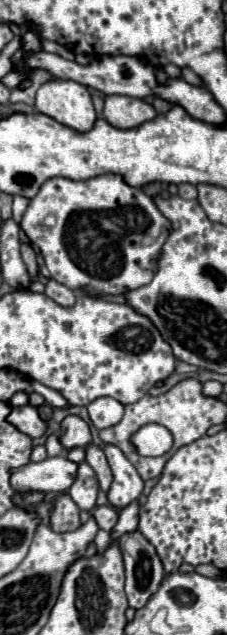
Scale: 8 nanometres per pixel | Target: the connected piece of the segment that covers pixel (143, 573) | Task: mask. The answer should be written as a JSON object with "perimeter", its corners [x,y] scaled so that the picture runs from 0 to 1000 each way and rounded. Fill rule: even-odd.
{"perimeter":[[[542,841],[524,850],[551,888],[551,935],[577,957],[621,957],[692,932],[727,898],[683,860],[621,841]]]}

